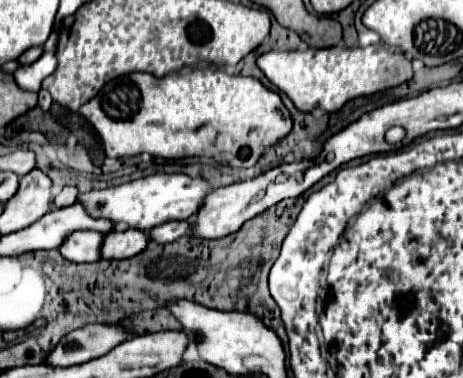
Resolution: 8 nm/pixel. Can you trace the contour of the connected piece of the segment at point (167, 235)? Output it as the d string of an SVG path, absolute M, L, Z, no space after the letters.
M170 220L170 222L164 222L156 228L152 228L148 236L150 236L150 240L154 240L158 244L166 244L166 242L174 242L180 236L186 236L190 232L192 232L190 220Z

